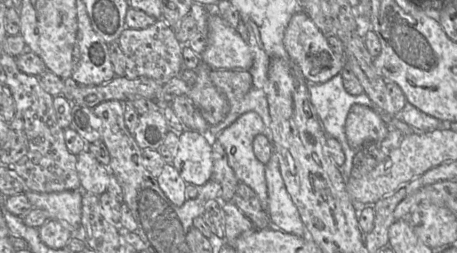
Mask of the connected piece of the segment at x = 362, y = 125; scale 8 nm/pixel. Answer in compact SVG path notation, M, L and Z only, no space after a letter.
M361 104L351 107L346 119L345 134L353 149L361 149L366 144L384 139L388 130L387 124L373 109Z

